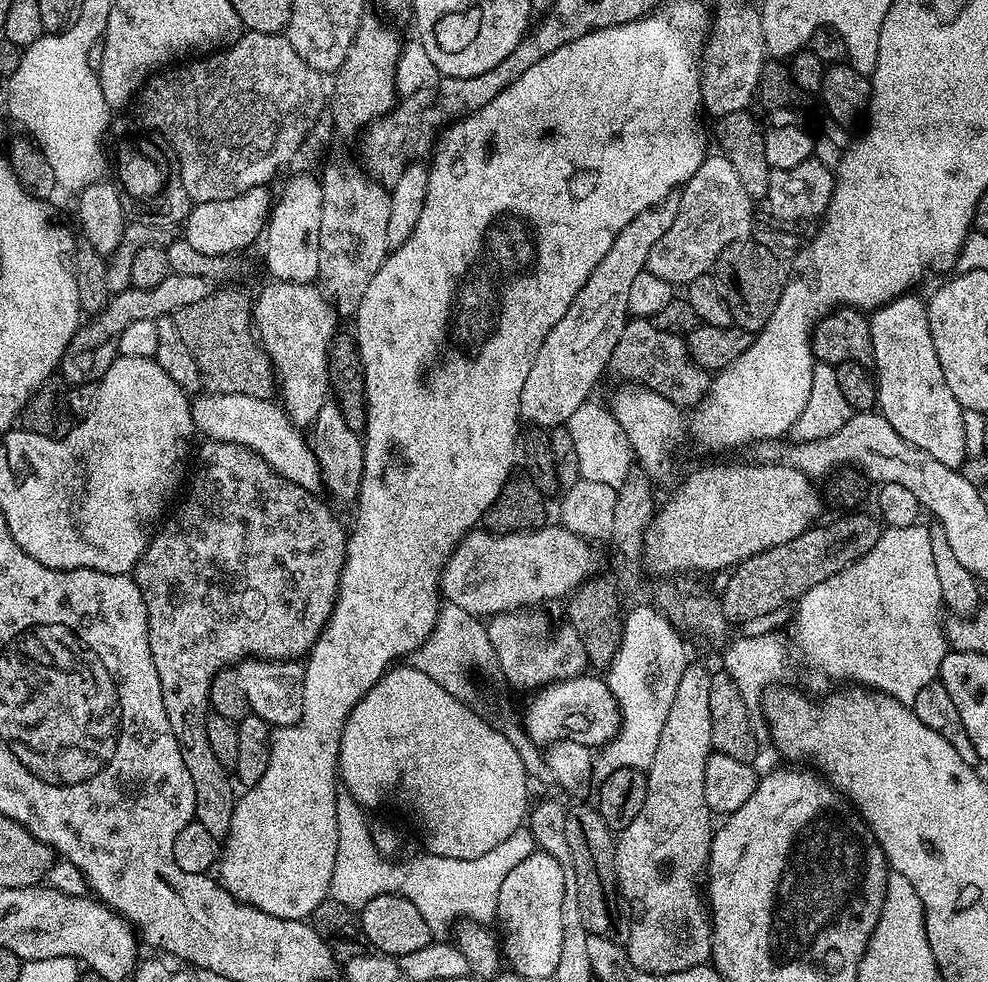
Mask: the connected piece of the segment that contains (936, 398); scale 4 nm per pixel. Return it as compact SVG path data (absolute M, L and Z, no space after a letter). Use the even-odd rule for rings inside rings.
M905 294L899 296L897 300L892 300L889 304L884 304L871 313L868 325L870 326L870 338L874 346L874 380L878 385L876 389L876 403L881 416L886 418L886 422L890 422L890 426L894 426L894 430L898 430L898 434L906 441L914 446L918 446L918 450L926 450L926 454L930 454L930 458L934 458L938 462L942 462L942 466L950 466L959 469L960 465L966 459L967 440L966 432L963 430L963 414L965 409L961 408L958 398L954 398L954 394L950 394L950 386L946 386L946 374L942 374L942 366L938 366L938 354L934 354L934 338L930 338L930 326L928 325L928 305L923 299L919 300L916 294Z

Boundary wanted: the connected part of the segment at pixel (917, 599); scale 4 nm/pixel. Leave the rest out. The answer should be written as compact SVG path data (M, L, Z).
M917 522L910 526L898 526L897 528L885 527L880 533L878 542L874 550L870 550L862 558L858 558L846 570L834 574L834 578L826 578L826 582L818 582L818 586L810 586L800 597L796 608L796 640L800 643L800 648L804 651L804 656L816 668L821 668L828 676L840 680L844 675L848 675L849 681L866 688L875 688L877 692L884 692L887 696L892 696L898 702L912 705L918 698L922 686L926 686L940 675L942 658L950 650L950 645L944 635L941 621L936 621L942 612L944 599L942 598L942 586L938 586L938 573L934 571L934 554L930 547L929 525L924 522Z

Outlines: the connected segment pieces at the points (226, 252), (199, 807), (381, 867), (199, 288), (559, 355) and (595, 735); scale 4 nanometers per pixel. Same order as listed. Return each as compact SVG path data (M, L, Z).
M267 187L251 188L234 198L226 198L218 202L193 203L192 211L188 213L188 219L182 225L183 239L190 242L190 246L195 246L202 254L218 254L219 256L230 256L243 253L243 248L248 248L256 239L261 239L265 231L268 218L274 203L274 196L268 193Z
M208 440L201 446L200 457L196 460L196 473L193 474L192 485L188 488L188 497L181 502L180 509L172 517L170 516L163 521L164 529L161 532L159 529L149 540L146 550L141 554L134 569L134 579L140 587L140 593L144 596L148 611L148 641L150 654L154 658L154 670L158 670L158 682L162 686L162 706L166 706L166 718L170 718L170 730L178 742L182 762L186 762L186 770L194 781L195 823L206 826L206 830L210 830L210 834L214 834L216 840L223 841L230 830L230 818L234 818L238 792L232 789L234 780L229 769L224 768L222 762L218 762L218 758L214 758L214 750L210 750L210 738L206 738L206 722L210 715L208 707L210 682L214 674L218 674L223 668L239 665L241 660L249 658L296 660L307 657L314 642L322 634L336 605L348 538L346 528L340 525L339 518L316 497L316 494L303 488L301 484L287 480L284 476L277 476L268 467L268 463L250 449L243 448L240 444L225 444L223 440Z
M343 786L337 787L336 790L336 809L338 810L338 854L334 854L334 874L332 875L331 899L342 902L346 907L353 910L359 910L366 906L366 902L370 902L370 898L378 898L382 894L394 894L406 898L410 902L414 902L414 906L418 906L418 911L422 914L422 918L426 918L426 926L430 926L433 937L444 938L448 932L448 927L455 925L457 921L463 918L465 921L476 921L480 925L491 925L496 920L496 907L498 906L498 890L502 890L502 881L506 879L506 874L510 874L510 870L514 870L514 866L518 866L518 862L523 862L530 854L537 851L536 840L527 827L522 826L518 830L514 830L514 834L510 834L510 838L506 838L506 842L498 842L498 846L494 846L494 850L489 850L487 854L482 854L478 858L442 858L441 856L430 856L427 854L419 854L420 856L412 856L409 860L396 860L400 858L389 858L385 853L377 850L376 843L372 841L372 830L370 820L367 820L365 809L350 794L350 790L346 790Z
M169 274L150 290L130 287L125 292L115 293L98 316L81 323L74 338L66 346L64 357L60 359L59 375L69 385L96 384L110 370L118 355L118 340L126 326L135 320L156 320L160 316L172 316L190 302L202 302L214 290L206 278L186 278Z
M669 198L631 220L618 238L614 238L614 244L606 250L606 256L598 266L594 266L562 318L550 334L546 334L542 346L538 346L530 374L526 374L526 386L522 386L520 414L529 425L545 430L567 425L570 414L591 397L588 395L599 382L600 374L612 363L614 346L618 346L618 338L629 319L630 285L638 273L647 269L648 254L654 248L654 242L670 230L677 214L678 203Z
M581 674L555 684L543 685L522 715L522 725L535 744L547 746L554 740L582 742L599 749L615 738L620 729L620 707L608 689L607 679Z

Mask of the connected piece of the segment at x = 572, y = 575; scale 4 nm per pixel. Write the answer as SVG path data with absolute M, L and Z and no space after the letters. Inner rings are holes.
M561 526L548 527L499 534L487 530L466 533L452 549L444 562L444 569L440 572L440 591L443 599L479 618L491 618L500 612L523 609L523 604L538 606L542 600L554 600L564 595L567 597L571 588L572 591L579 589L580 585L597 571L596 552L591 548L593 545L578 533L572 533L570 529Z

